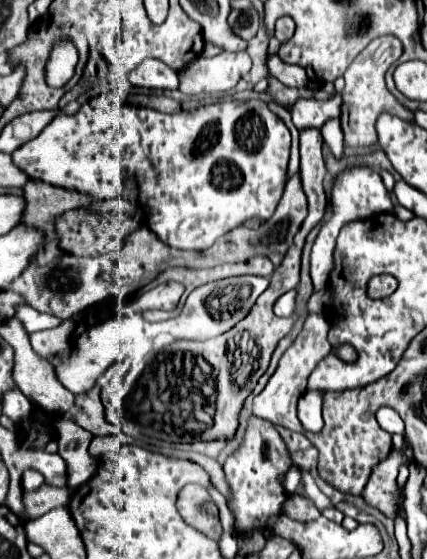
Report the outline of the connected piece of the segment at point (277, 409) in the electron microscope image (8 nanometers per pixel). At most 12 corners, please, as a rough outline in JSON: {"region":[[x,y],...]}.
{"region":[[307,315],[253,415],[303,433],[297,401],[307,373],[333,350],[330,323]]}

